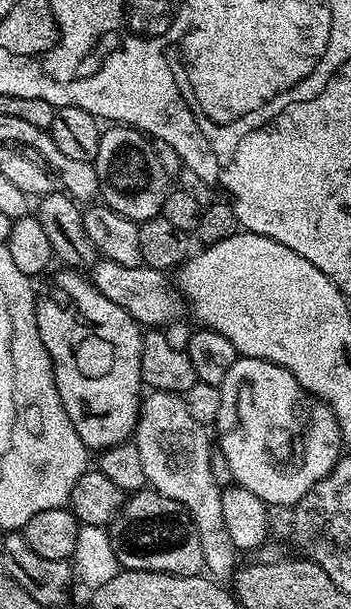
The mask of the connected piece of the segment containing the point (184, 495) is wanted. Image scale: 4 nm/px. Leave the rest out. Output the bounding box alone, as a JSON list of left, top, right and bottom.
[132,391,240,582]

